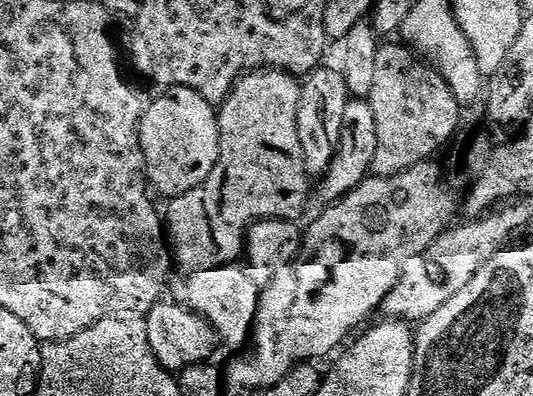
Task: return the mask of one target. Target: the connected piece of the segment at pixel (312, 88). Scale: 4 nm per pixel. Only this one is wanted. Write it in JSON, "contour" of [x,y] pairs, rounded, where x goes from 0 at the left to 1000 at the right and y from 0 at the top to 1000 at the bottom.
{"contour":[[[595,172],[568,199],[555,250],[555,301],[559,303],[559,354],[567,354],[570,422],[580,442],[606,442],[638,369],[638,346],[645,331],[645,295],[653,280],[657,235],[647,189],[636,174],[608,177]]]}

